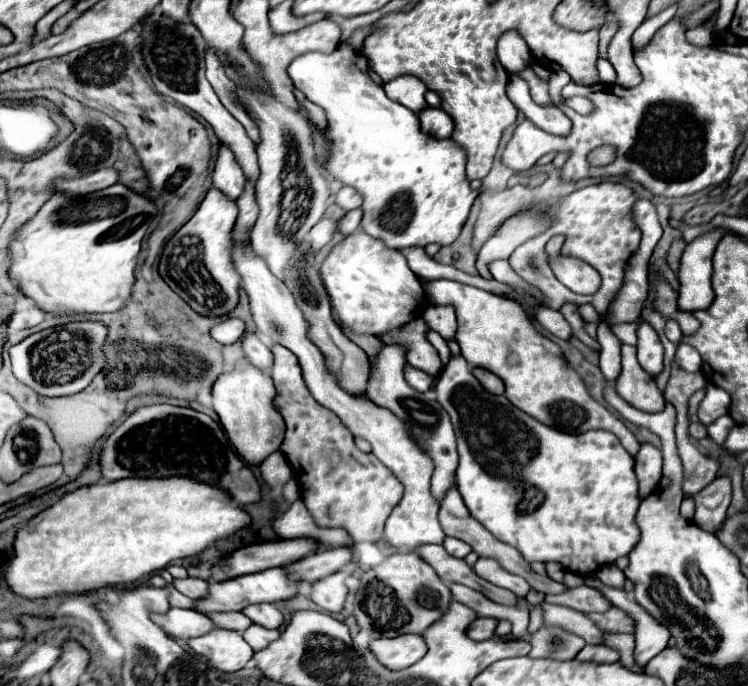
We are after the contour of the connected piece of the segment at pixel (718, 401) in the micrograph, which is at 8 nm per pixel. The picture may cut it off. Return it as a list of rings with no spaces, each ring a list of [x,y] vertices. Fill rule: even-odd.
[[[708,385],[706,387],[706,397],[704,401],[700,403],[700,409],[698,409],[698,419],[704,423],[704,425],[710,425],[712,421],[716,421],[718,417],[726,415],[728,413],[728,405],[730,405],[730,397],[728,393],[724,393],[724,389],[716,387],[716,385]]]

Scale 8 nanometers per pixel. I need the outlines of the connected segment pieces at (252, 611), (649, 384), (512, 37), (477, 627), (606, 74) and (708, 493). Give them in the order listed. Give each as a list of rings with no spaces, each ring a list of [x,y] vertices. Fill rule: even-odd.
[[[258,603],[258,605],[248,605],[242,609],[242,613],[252,619],[252,623],[262,625],[266,629],[278,629],[284,623],[282,613],[276,609],[274,603]]]
[[[622,345],[622,373],[616,379],[616,393],[640,411],[656,413],[664,409],[664,397],[654,377],[640,367],[632,345]]]
[[[506,31],[498,39],[498,59],[506,67],[508,73],[518,73],[526,65],[530,65],[532,55],[526,41],[518,31]]]
[[[478,617],[470,629],[468,629],[468,635],[474,639],[474,641],[484,641],[484,639],[492,639],[494,637],[494,629],[498,625],[498,619],[490,619],[490,617]]]
[[[599,58],[597,60],[597,69],[600,81],[607,85],[613,85],[616,81],[616,72],[607,59]]]
[[[718,477],[706,489],[702,489],[692,497],[696,501],[694,523],[708,533],[716,533],[726,521],[726,509],[732,499],[730,479]]]

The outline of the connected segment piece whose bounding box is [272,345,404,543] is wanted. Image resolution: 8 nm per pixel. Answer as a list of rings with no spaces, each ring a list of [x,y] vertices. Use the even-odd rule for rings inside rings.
[[[274,345],[272,353],[274,353],[272,381],[276,387],[274,407],[286,423],[286,435],[284,435],[284,443],[282,443],[280,451],[286,455],[292,471],[294,471],[294,481],[300,487],[300,497],[302,497],[306,509],[310,511],[314,523],[318,527],[342,527],[350,533],[350,537],[356,543],[380,541],[384,523],[402,497],[404,489],[402,489],[400,481],[394,477],[394,473],[386,465],[382,465],[376,459],[374,453],[362,453],[354,445],[354,435],[340,421],[340,417],[336,417],[332,411],[328,411],[316,403],[316,399],[310,395],[310,391],[302,379],[302,371],[300,371],[296,355],[292,355],[282,345]]]

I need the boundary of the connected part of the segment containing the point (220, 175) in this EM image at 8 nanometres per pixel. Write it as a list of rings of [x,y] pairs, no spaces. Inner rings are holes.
[[[220,147],[212,179],[214,179],[214,187],[232,201],[240,197],[240,193],[244,191],[244,183],[246,183],[244,173],[240,173],[240,167],[232,161],[232,155],[224,147]]]

